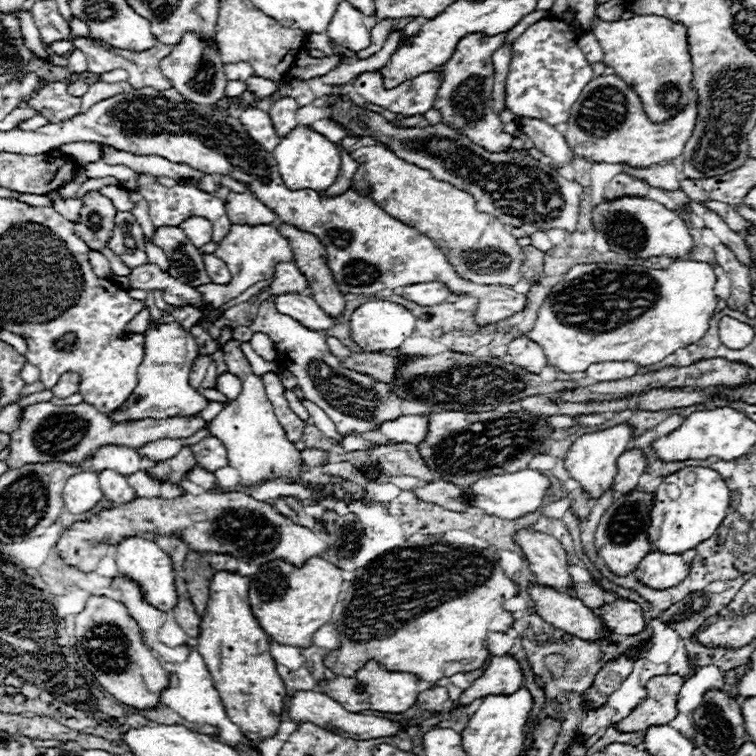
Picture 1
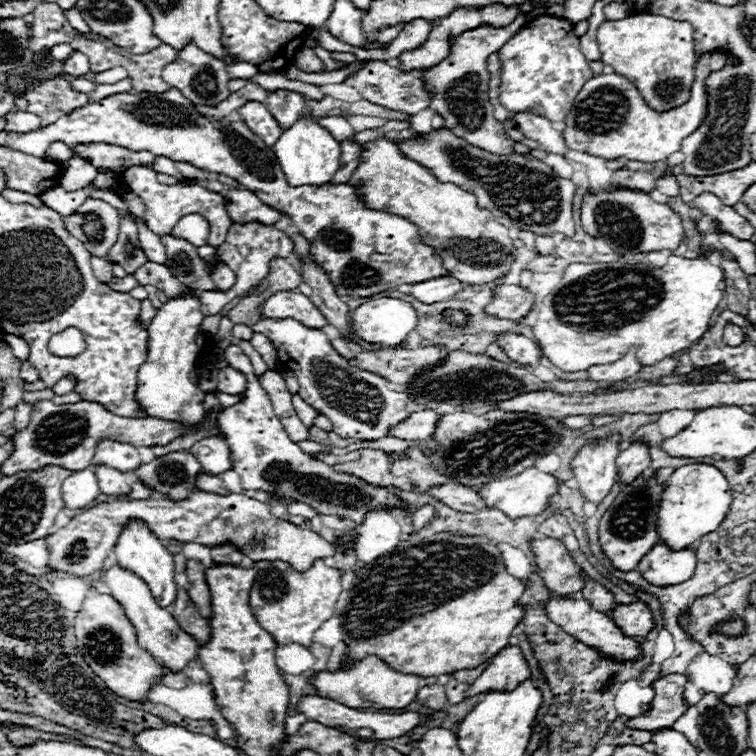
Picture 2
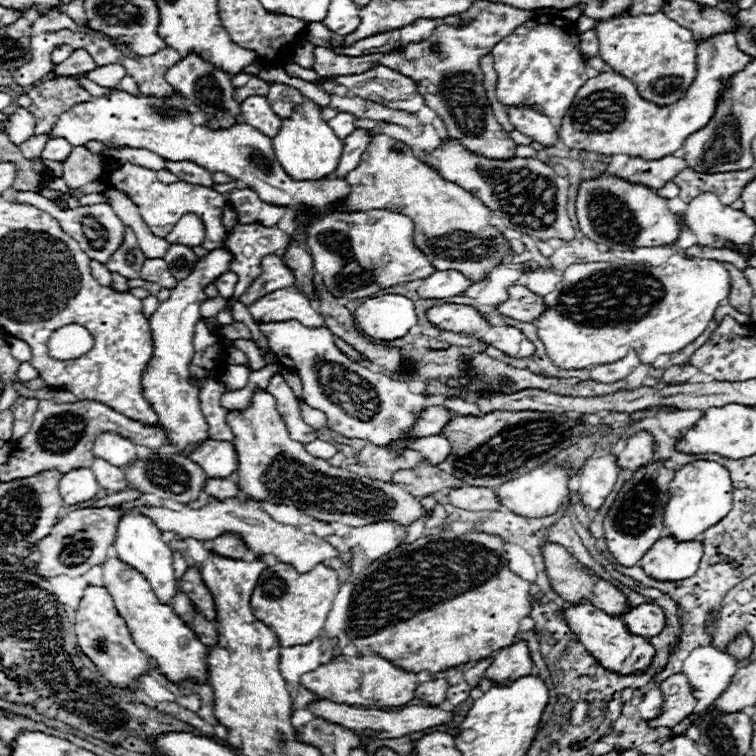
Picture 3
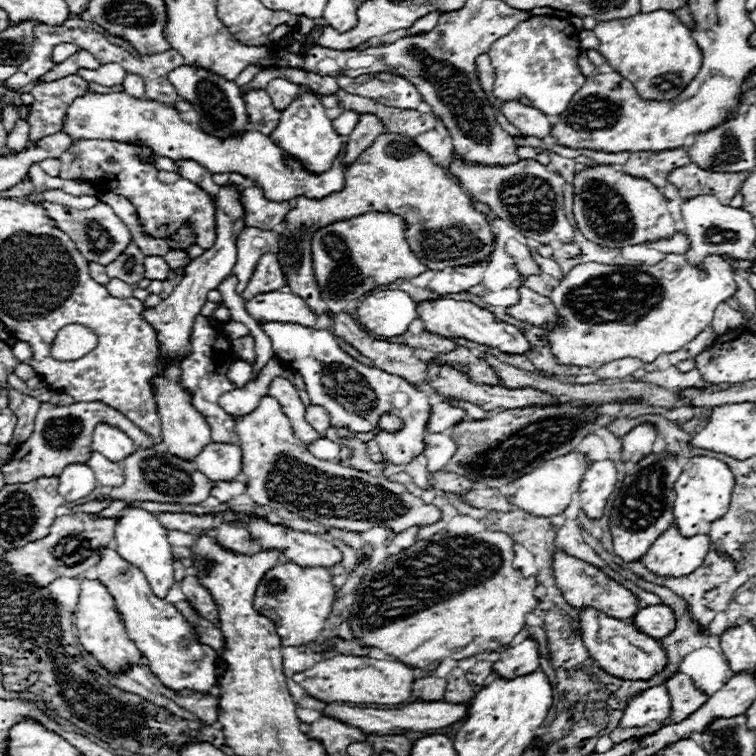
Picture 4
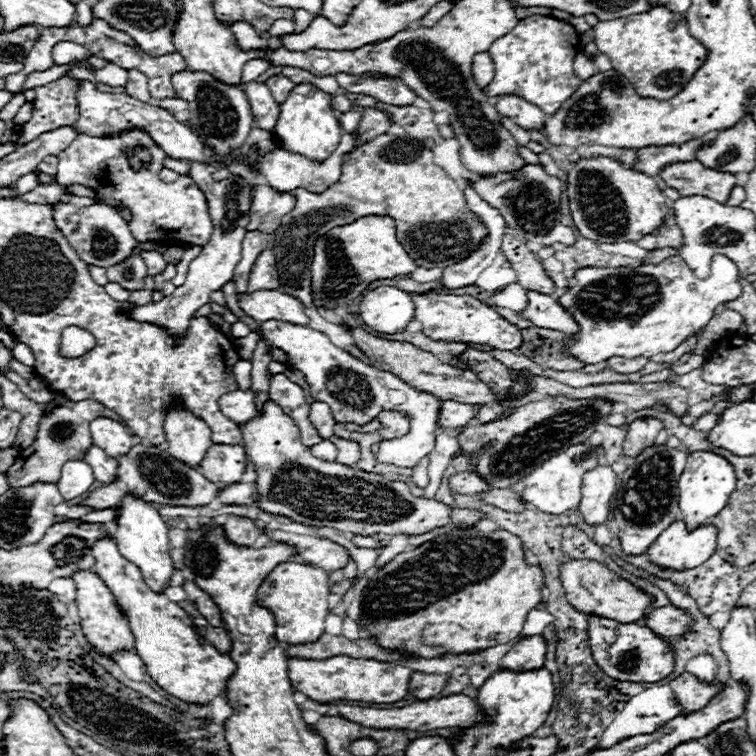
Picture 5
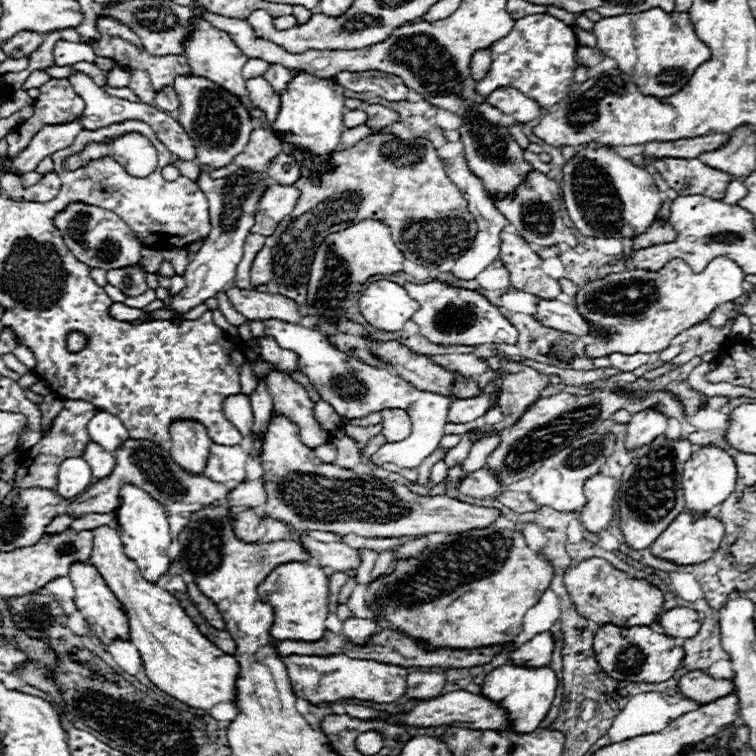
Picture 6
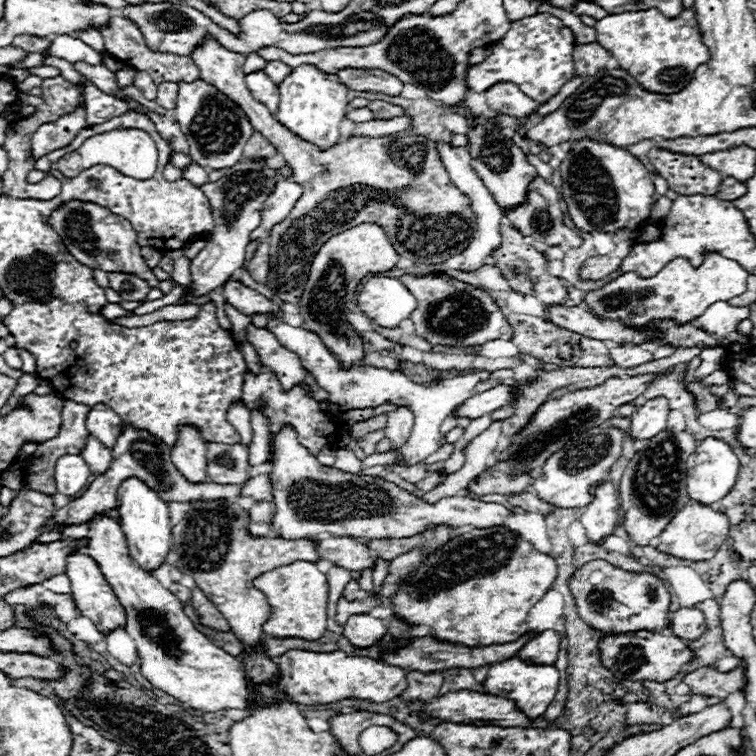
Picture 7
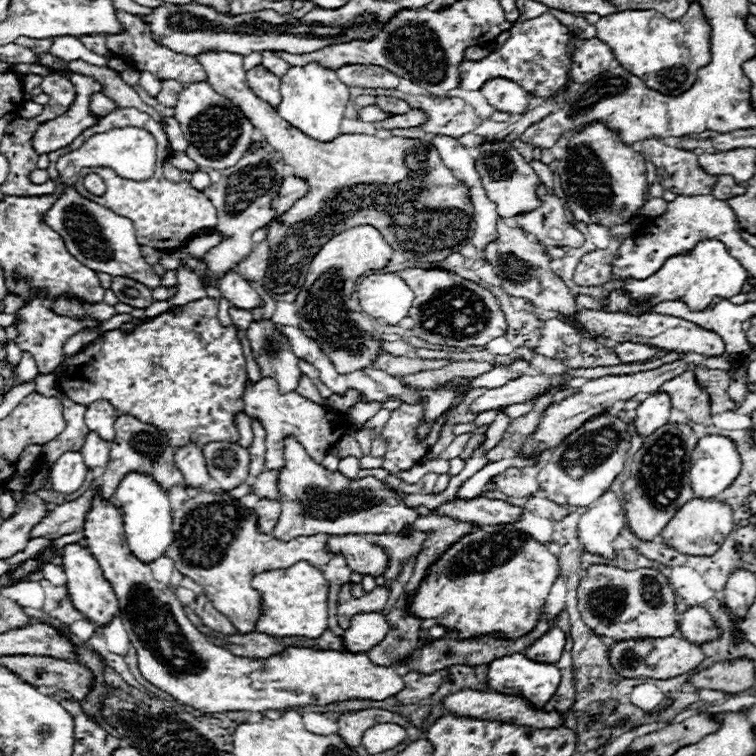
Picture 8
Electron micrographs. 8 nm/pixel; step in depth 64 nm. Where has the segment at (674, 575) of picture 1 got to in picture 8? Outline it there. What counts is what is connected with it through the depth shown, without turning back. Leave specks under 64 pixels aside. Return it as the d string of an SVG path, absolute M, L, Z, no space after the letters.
M692 498L672 516L670 524L666 524L666 528L662 530L662 538L670 546L678 548L682 554L710 556L722 546L722 540L726 540L732 528L734 520L732 520L732 508L728 504L710 498Z

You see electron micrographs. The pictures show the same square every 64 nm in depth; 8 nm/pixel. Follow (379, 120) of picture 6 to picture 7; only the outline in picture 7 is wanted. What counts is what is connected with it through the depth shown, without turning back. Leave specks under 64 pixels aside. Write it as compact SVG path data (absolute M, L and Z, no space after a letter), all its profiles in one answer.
M374 100L368 106L376 114L378 120L388 120L388 118L394 118L394 116L402 116L404 114L404 108L394 106L390 102L384 102L384 100Z

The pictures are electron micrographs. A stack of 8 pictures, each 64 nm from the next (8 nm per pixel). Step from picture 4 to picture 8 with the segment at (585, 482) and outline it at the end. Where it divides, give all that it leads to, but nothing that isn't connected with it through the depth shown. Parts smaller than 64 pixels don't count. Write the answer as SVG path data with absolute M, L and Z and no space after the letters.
M606 492L606 496L600 496L598 502L580 518L578 530L582 546L590 554L614 560L616 548L612 542L620 536L620 530L624 526L626 516L620 498L614 492Z

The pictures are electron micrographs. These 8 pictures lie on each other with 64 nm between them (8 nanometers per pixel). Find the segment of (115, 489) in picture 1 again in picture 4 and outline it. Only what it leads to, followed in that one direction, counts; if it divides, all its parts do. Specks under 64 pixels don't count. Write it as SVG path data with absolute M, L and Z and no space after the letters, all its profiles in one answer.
M96 450L90 454L90 460L86 464L90 464L90 468L94 470L100 486L118 486L124 482L122 466L116 462L110 462L106 456L102 456Z

